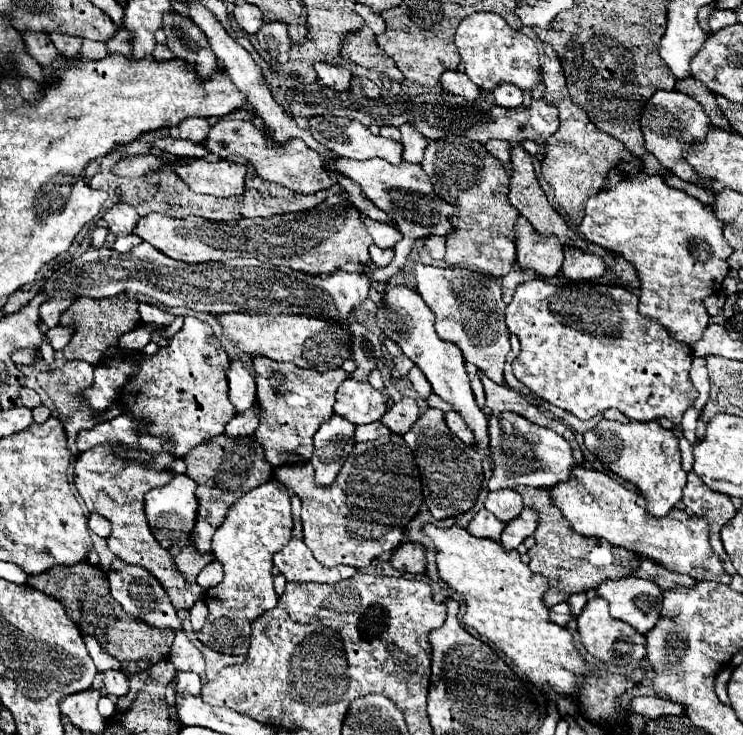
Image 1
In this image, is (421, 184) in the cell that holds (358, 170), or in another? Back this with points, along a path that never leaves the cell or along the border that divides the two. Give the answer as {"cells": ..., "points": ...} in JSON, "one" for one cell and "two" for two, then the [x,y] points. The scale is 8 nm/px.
{"cells":"one","points":[[390,180]]}

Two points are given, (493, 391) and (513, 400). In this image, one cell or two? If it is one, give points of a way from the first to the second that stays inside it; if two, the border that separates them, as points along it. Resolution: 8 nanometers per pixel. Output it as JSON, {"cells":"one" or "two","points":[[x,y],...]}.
{"cells":"one","points":[[503,395]]}

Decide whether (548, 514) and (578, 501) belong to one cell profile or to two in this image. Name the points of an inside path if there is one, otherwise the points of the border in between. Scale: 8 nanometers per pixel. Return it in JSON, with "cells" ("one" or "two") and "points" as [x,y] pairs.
{"cells":"two","points":[[548,488],[552,502],[559,506],[571,527],[577,533],[587,537],[600,537],[609,541],[612,546],[625,547],[625,549],[639,553]]}

